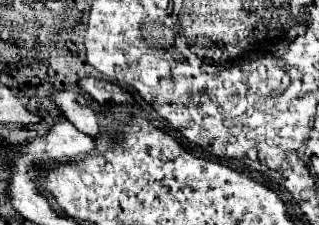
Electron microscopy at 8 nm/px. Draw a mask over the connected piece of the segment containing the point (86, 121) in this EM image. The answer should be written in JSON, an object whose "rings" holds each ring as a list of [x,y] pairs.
{"rings":[[[54,92],[52,102],[60,106],[64,116],[84,134],[98,138],[100,136],[100,122],[94,108],[88,104],[88,100],[80,92]]]}

